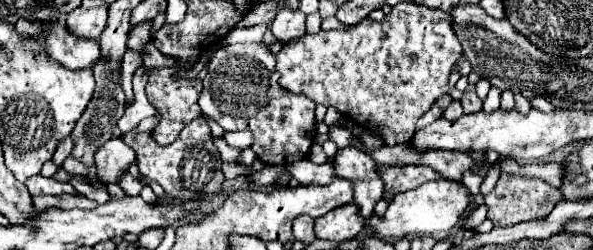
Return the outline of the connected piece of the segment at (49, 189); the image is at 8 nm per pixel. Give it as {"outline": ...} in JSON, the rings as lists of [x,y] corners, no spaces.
{"outline":[[[34,175],[32,179],[26,181],[28,193],[30,195],[58,195],[58,193],[73,193],[74,187],[70,183],[58,183],[52,177],[44,177],[44,175]]]}

